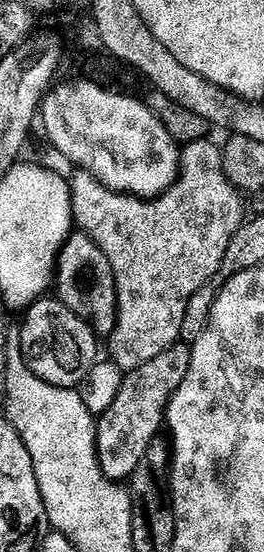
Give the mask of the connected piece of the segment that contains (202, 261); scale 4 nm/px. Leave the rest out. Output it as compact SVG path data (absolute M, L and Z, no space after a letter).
M204 140L186 145L180 151L177 178L174 179L172 186L157 195L157 197L148 200L134 198L132 194L119 194L116 190L108 190L94 174L88 172L74 173L69 182L69 195L71 196L71 204L73 205L73 220L76 229L88 234L91 240L95 240L95 244L101 249L103 256L107 256L111 260L111 268L115 272L117 323L112 332L107 336L107 342L109 342L108 357L122 372L128 372L135 368L143 368L143 364L147 364L147 360L155 360L155 356L159 356L159 352L178 345L181 329L183 328L183 316L187 312L187 304L191 300L191 296L195 296L195 292L199 292L199 288L208 286L214 281L213 277L220 272L221 265L224 264L225 257L229 254L229 245L235 242L237 238L237 230L243 224L243 217L241 218L241 201L243 200L239 192L229 183L223 172L221 151L222 147L220 145L216 146L213 140Z

